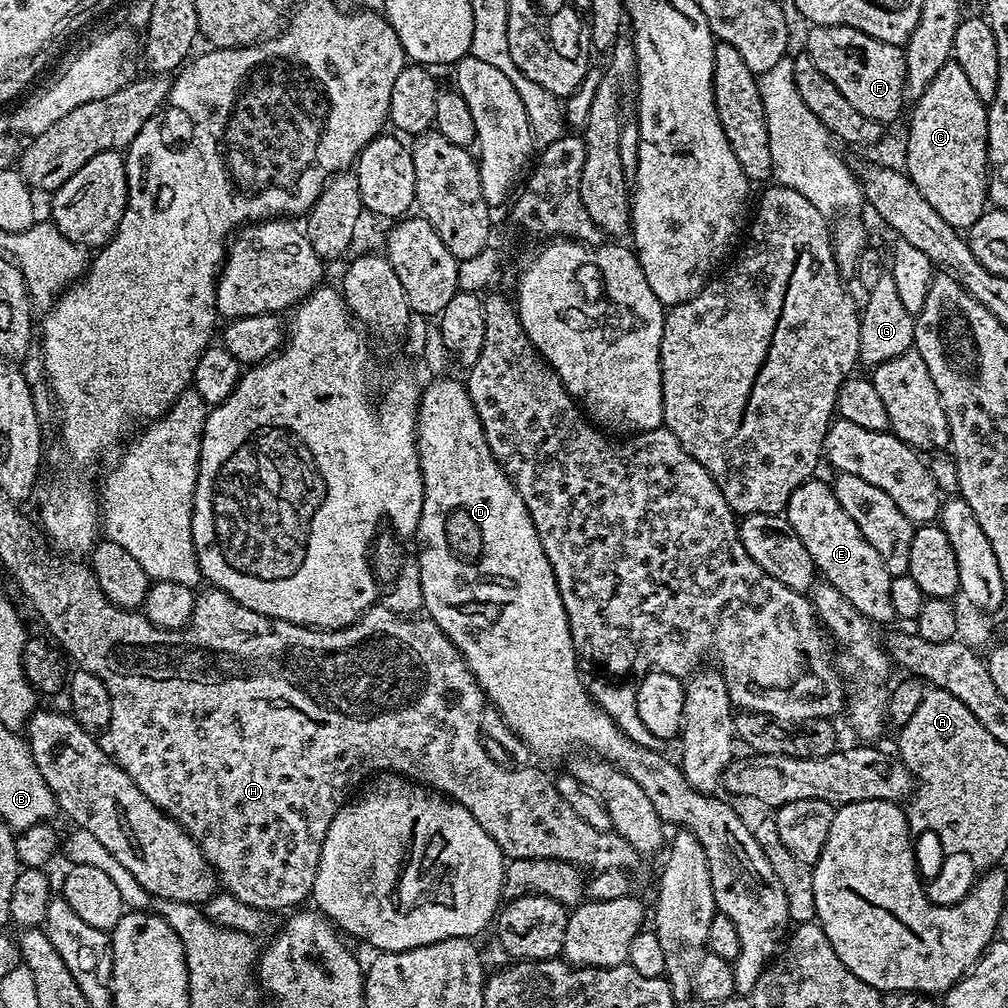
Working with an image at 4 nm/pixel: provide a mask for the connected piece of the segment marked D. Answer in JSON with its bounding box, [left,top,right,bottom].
[415,379,790,994]

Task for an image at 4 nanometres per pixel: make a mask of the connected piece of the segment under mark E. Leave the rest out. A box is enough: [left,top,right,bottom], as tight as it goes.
[786,478,897,626]

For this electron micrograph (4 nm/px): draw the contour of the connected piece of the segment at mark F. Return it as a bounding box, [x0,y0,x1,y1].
[807,24,906,126]

